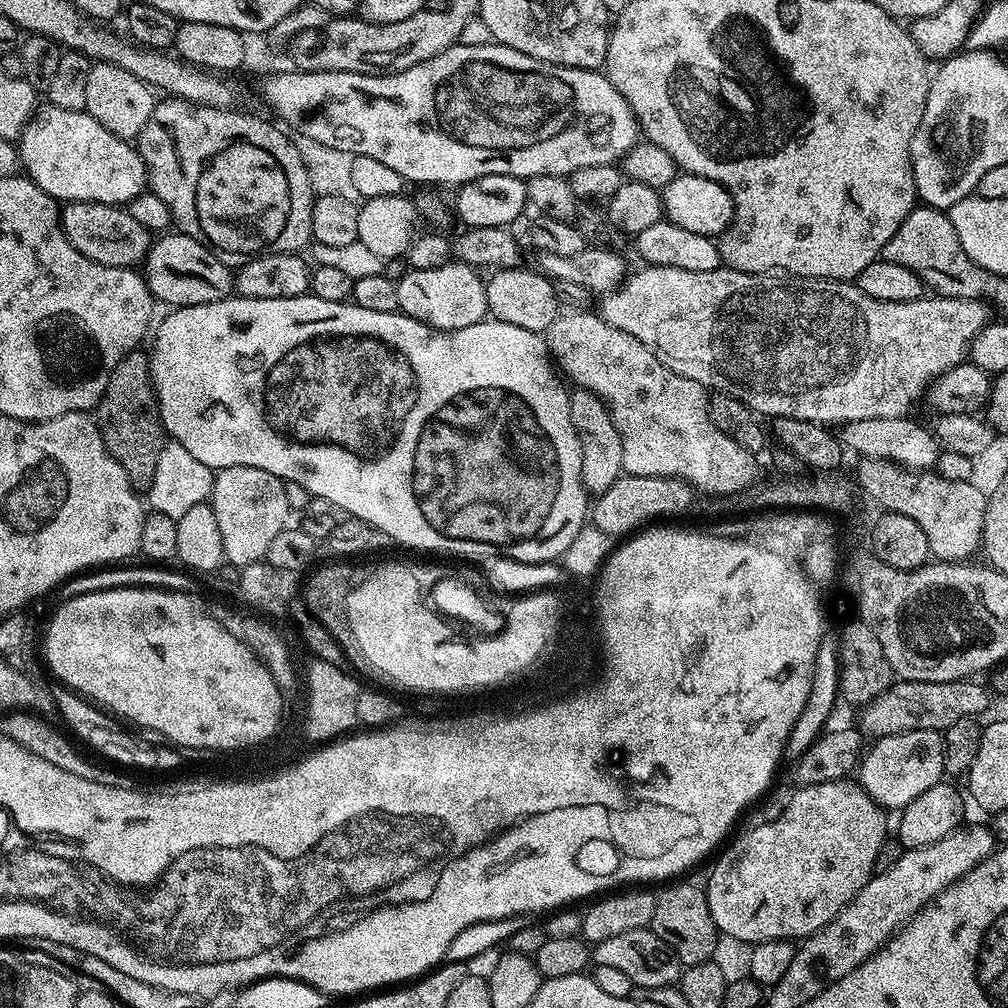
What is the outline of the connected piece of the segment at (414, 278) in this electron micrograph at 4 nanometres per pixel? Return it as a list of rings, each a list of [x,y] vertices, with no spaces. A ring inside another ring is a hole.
[[[449,262],[434,270],[412,268],[395,281],[398,309],[405,316],[432,328],[439,328],[441,332],[453,332],[466,326],[474,326],[488,316],[485,281],[482,276],[480,280],[480,276],[481,273],[477,269],[459,262]]]

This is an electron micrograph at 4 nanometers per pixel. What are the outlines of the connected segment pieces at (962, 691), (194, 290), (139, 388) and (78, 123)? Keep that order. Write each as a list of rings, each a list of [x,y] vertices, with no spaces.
[[[897,679],[893,682],[880,696],[874,697],[872,701],[868,704],[863,705],[862,711],[864,712],[860,716],[860,720],[864,723],[863,731],[869,732],[872,735],[872,738],[879,738],[882,736],[887,736],[894,732],[913,732],[914,730],[930,730],[931,732],[943,733],[944,730],[950,726],[953,726],[954,722],[957,722],[960,718],[966,718],[970,713],[980,709],[984,706],[984,696],[980,692],[980,682],[973,682],[971,679],[967,680],[955,680],[954,682],[918,682],[917,680],[902,680]]]
[[[164,234],[151,245],[146,257],[148,272],[146,279],[153,297],[164,304],[172,304],[173,309],[189,308],[199,304],[209,304],[227,300],[234,292],[234,272],[227,268],[225,261],[212,252],[202,242],[183,234]]]
[[[147,351],[128,352],[126,358],[122,358],[122,362],[118,362],[118,366],[108,373],[106,390],[95,409],[94,416],[99,423],[106,450],[115,458],[118,466],[126,470],[128,481],[137,493],[147,493],[154,482],[154,470],[158,470],[158,454],[166,436],[164,425],[160,422],[160,402],[156,398],[156,390],[150,375],[150,356]]]
[[[41,107],[20,135],[18,160],[28,179],[58,202],[86,200],[127,206],[146,188],[146,169],[139,151],[129,141],[110,134],[85,111]]]

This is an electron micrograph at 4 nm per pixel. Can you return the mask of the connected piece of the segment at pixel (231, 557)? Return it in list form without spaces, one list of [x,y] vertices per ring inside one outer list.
[[[230,466],[213,475],[210,505],[221,531],[223,559],[236,566],[263,561],[270,542],[289,523],[290,509],[284,481],[254,466]]]

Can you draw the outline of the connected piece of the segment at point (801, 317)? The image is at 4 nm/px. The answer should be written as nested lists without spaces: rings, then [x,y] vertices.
[[[651,266],[641,269],[641,272],[636,272],[633,276],[631,273],[615,292],[603,297],[604,321],[618,330],[626,330],[626,334],[634,334],[634,338],[638,338],[638,342],[649,348],[667,368],[674,370],[674,374],[682,374],[706,389],[733,396],[764,418],[789,416],[825,426],[843,426],[850,422],[858,422],[859,419],[907,417],[912,412],[912,403],[923,394],[927,384],[929,387],[937,376],[965,363],[972,347],[972,340],[990,320],[987,312],[989,309],[982,300],[959,300],[953,296],[945,296],[914,302],[882,302],[878,298],[870,298],[870,294],[846,280],[815,280],[813,276],[739,272],[727,266],[701,272]]]

